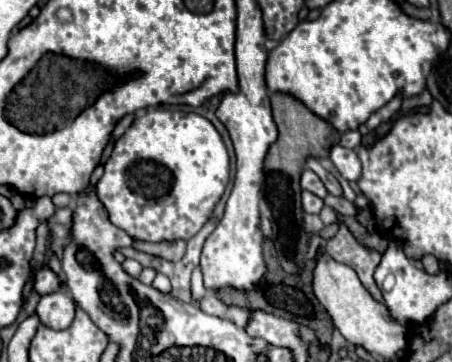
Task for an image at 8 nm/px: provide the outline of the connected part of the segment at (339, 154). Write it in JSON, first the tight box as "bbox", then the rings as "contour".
{"bbox":[330,144,360,182],"contour":[[[336,144],[336,146],[330,150],[330,160],[334,162],[334,166],[338,168],[338,172],[340,172],[346,180],[356,182],[356,180],[360,178],[360,160],[358,160],[358,156],[356,156],[354,150]]]}

